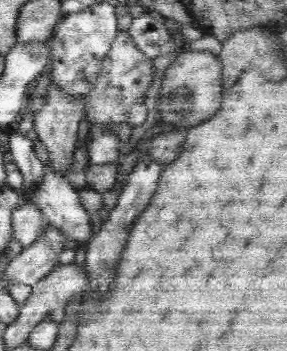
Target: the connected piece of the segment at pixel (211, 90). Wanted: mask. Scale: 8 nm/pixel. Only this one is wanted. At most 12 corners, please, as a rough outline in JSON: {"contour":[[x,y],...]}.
{"contour":[[176,52],[158,95],[159,121],[178,128],[222,105],[222,62]]}

